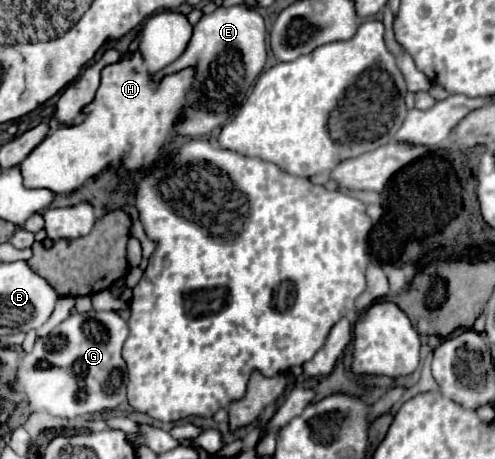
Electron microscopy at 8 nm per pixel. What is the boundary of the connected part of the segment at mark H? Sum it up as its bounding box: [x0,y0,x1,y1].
[17,52,197,194]

